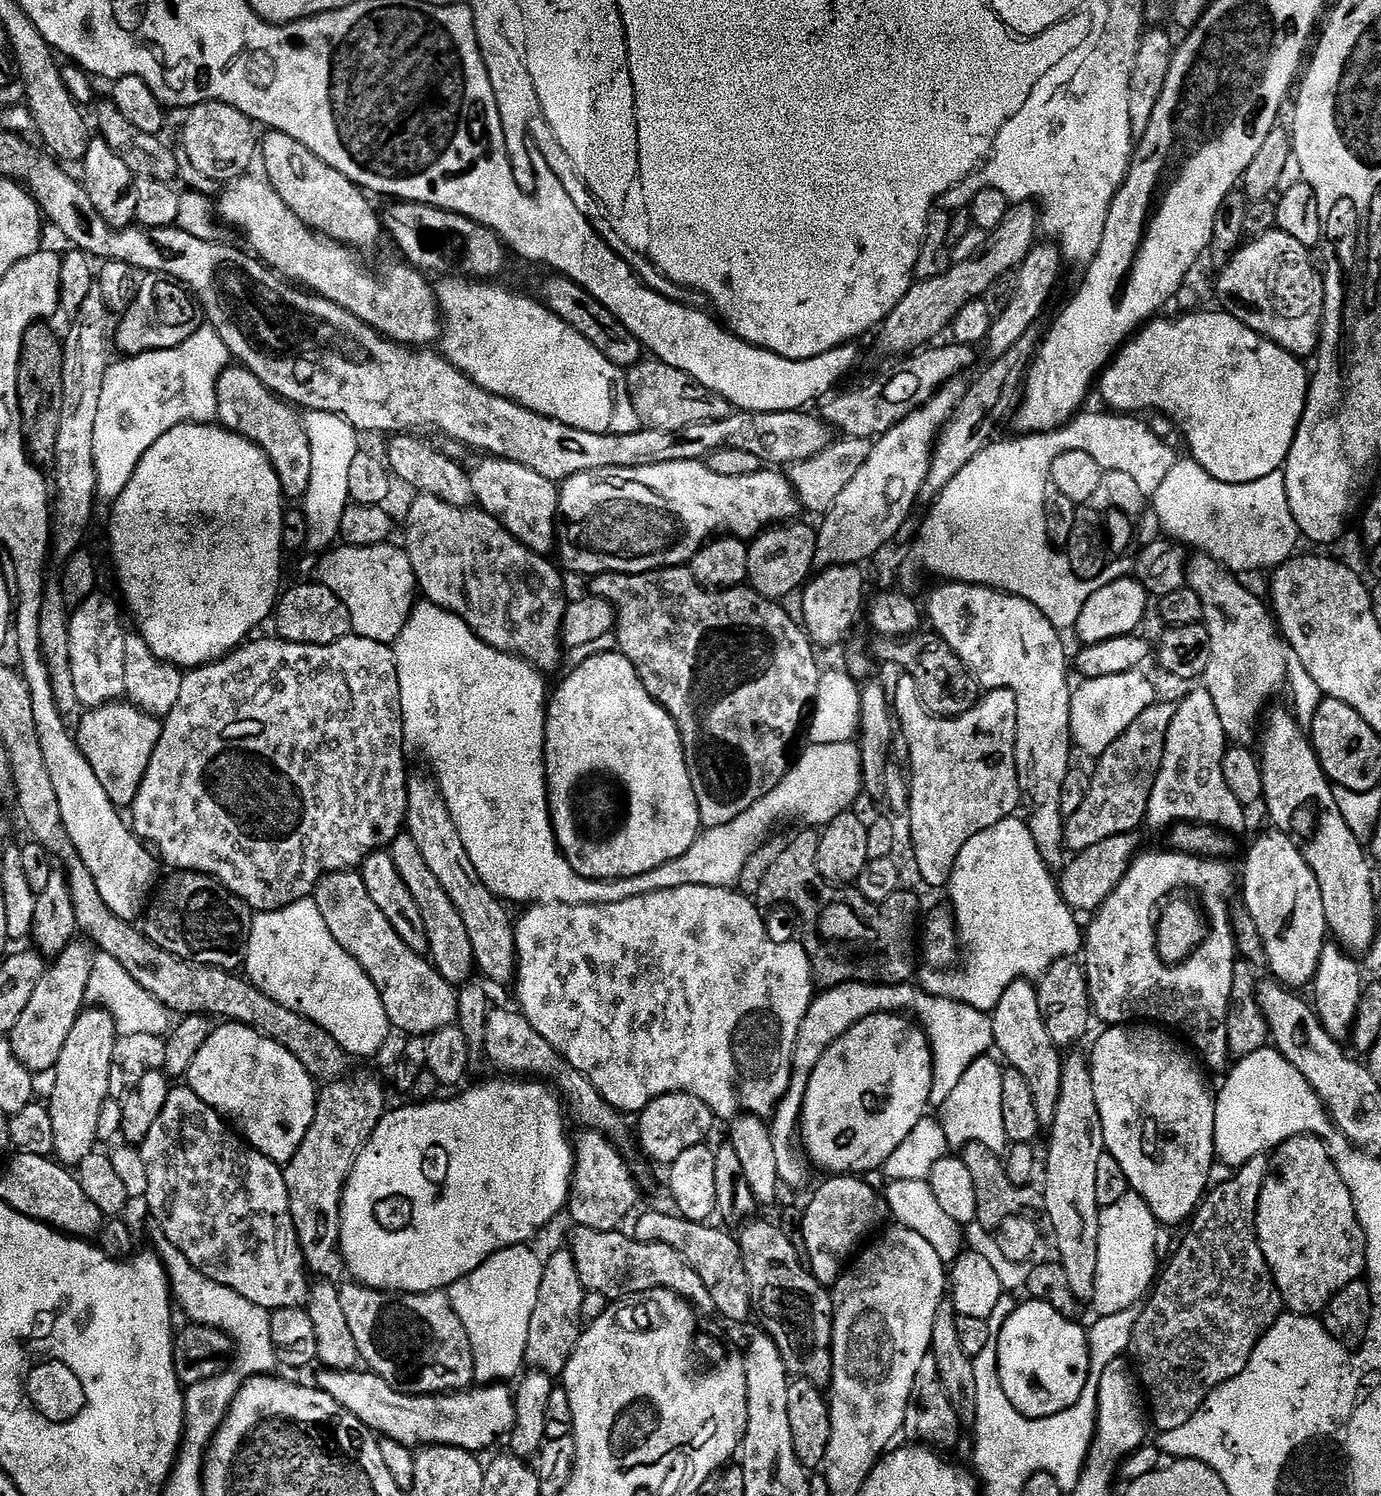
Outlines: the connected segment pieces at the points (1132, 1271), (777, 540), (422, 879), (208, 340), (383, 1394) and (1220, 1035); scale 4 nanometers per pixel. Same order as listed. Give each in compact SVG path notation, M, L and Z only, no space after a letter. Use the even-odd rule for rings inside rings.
M1135 1194L1126 1195L1122 1202L1114 1202L1114 1206L1100 1210L1098 1264L1090 1301L1091 1307L1096 1307L1097 1317L1133 1308L1149 1295L1158 1276L1156 1228L1158 1221L1144 1205L1143 1198Z
M785 522L760 533L748 550L748 580L762 596L779 601L799 589L813 575L816 564L817 529L801 522Z
M397 836L390 845L390 851L398 874L402 874L402 882L406 882L406 890L410 890L410 898L414 898L414 902L418 904L418 911L422 914L422 926L428 939L427 955L432 967L449 984L463 985L471 977L468 975L474 972L474 961L470 934L466 934L466 922L462 922L462 914L458 914L454 902L450 902L450 894L442 890L442 885L438 883L438 878L434 878L430 866L426 866L426 861L422 859L412 836Z
M197 330L186 342L173 348L147 352L141 356L120 358L108 369L102 382L102 398L98 398L98 418L94 418L94 466L96 467L96 494L101 501L116 501L126 490L138 462L174 426L179 424L210 424L217 419L216 383L229 367L230 353L226 342L211 330Z
M320 1370L314 1380L315 1387L334 1398L354 1418L358 1418L377 1437L392 1439L411 1450L441 1444L447 1448L461 1448L481 1454L495 1440L509 1435L516 1423L514 1392L507 1383L497 1382L472 1386L467 1390L453 1390L434 1396L407 1396L391 1388L385 1380L371 1370L333 1372Z
M1141 851L1104 905L1096 909L1089 919L1093 920L1086 924L1082 936L1082 967L1084 975L1088 977L1092 1010L1095 1019L1101 1020L1104 1026L1155 1022L1169 1029L1177 1028L1172 1030L1195 1049L1205 1065L1208 1063L1212 1068L1227 1069L1230 1053L1226 1042L1226 1018L1234 982L1234 966L1238 959L1235 938L1232 936L1233 917L1228 910L1227 900L1232 892L1232 868L1224 860L1163 851ZM1143 900L1164 901L1156 905L1148 904L1144 908Z

